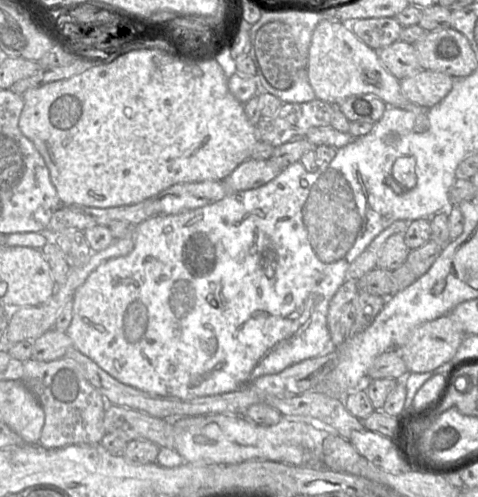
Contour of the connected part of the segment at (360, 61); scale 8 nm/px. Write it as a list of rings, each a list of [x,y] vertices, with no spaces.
[[[323,19],[313,31],[308,50],[308,77],[317,99],[332,105],[339,105],[344,99],[352,95],[374,94],[388,106],[401,108],[415,114],[415,131],[425,132],[430,123],[427,116],[428,108],[409,101],[403,94],[400,81],[393,76],[381,63],[378,52],[362,42],[350,29],[348,23],[337,19]]]

